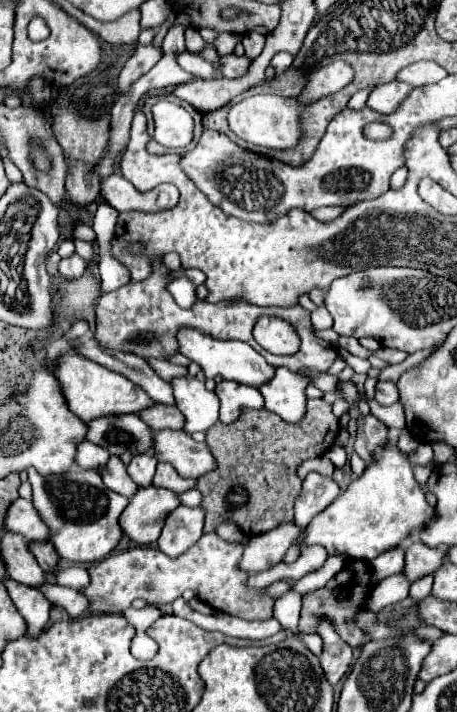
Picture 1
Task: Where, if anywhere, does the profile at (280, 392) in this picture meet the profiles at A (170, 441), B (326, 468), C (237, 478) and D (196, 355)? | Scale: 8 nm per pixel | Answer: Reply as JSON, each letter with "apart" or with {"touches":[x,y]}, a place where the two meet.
{"A":"apart","B":"apart","C":{"touches":[283,419]},"D":{"touches":[269,379]}}

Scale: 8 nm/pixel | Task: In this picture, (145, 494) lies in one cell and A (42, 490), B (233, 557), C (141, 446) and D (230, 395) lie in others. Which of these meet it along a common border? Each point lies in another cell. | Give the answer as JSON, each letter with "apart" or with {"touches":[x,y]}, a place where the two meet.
{"A":{"touches":[120,516]},"B":{"touches":[145,545]},"C":"apart","D":"apart"}

